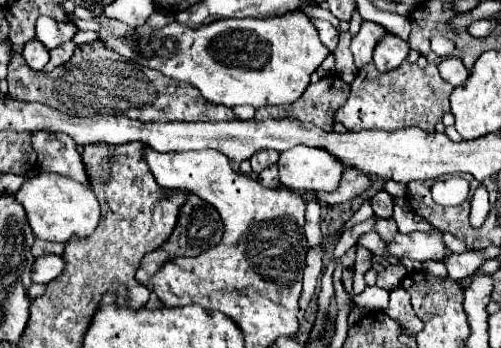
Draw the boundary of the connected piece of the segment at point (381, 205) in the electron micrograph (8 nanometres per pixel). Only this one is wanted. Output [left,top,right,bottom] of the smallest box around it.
[370,190,394,218]

